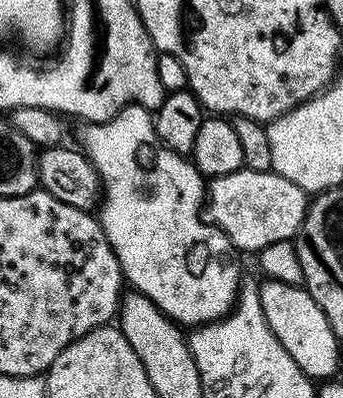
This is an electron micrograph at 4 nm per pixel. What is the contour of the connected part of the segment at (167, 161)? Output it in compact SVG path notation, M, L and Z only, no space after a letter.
M125 109L115 115L108 123L90 123L81 126L80 139L82 150L88 156L90 162L96 167L102 184L102 202L98 208L98 218L114 253L120 262L120 269L124 272L124 278L129 284L133 283L135 290L145 295L160 311L177 324L192 323L191 325L203 325L214 323L217 319L225 318L237 306L236 294L240 291L240 267L236 264L237 252L232 246L230 237L222 233L222 229L215 223L205 218L206 211L206 179L201 175L191 158L171 151L165 143L156 135L154 119L149 112L143 109Z

